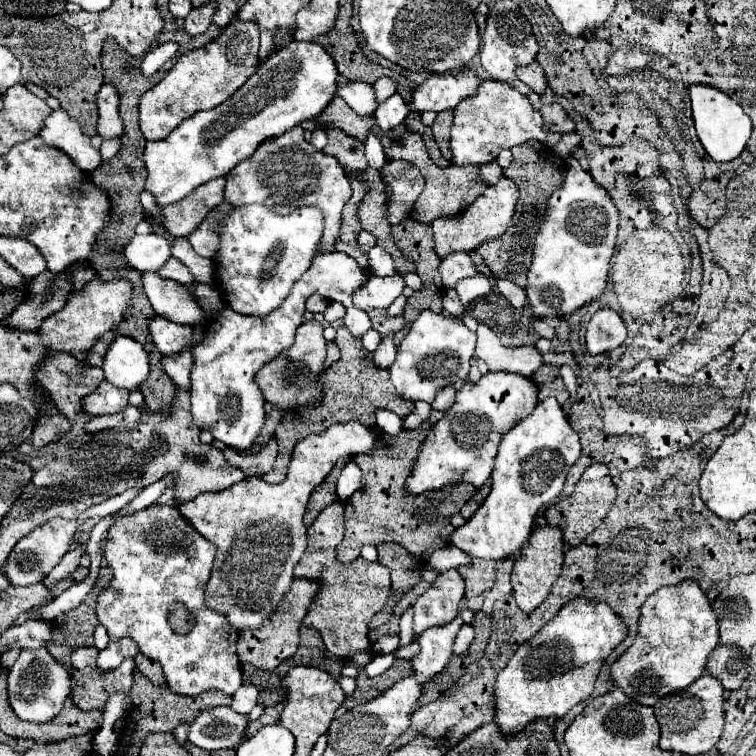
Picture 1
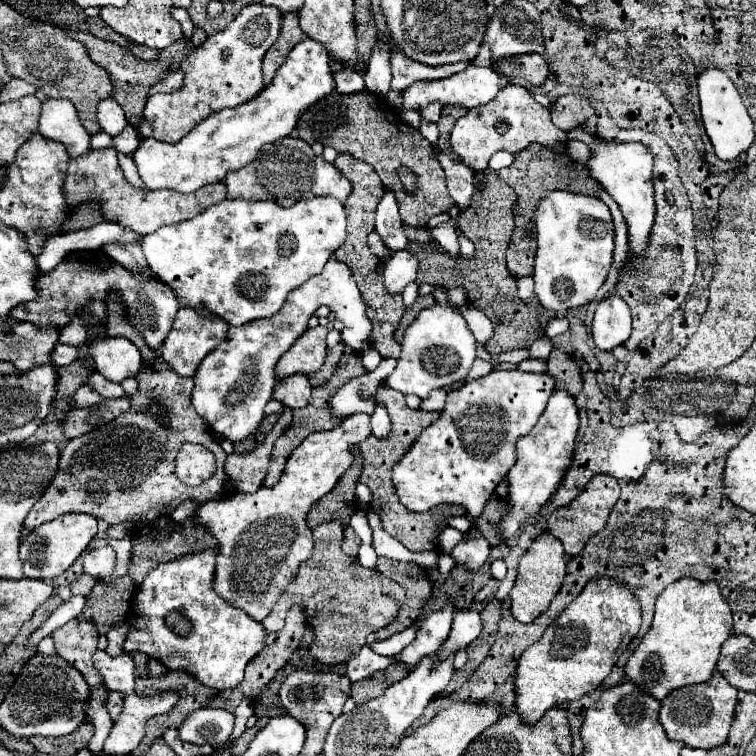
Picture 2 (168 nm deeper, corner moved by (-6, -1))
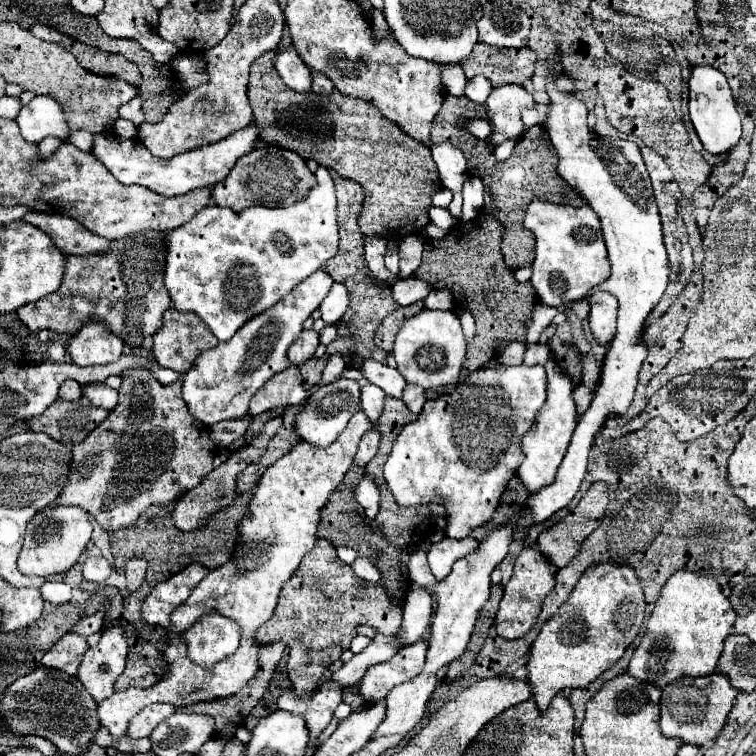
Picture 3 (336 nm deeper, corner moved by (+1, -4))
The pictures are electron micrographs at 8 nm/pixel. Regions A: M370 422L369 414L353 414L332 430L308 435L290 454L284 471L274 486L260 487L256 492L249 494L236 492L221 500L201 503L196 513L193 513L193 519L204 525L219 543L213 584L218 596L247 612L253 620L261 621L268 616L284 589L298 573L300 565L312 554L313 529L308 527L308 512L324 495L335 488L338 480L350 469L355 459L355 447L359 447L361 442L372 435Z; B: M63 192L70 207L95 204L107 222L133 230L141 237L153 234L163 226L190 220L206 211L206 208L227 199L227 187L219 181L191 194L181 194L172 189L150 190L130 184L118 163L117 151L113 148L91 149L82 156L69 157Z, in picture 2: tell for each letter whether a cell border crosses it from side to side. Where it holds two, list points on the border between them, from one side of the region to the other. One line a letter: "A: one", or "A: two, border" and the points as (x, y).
A: one
B: one

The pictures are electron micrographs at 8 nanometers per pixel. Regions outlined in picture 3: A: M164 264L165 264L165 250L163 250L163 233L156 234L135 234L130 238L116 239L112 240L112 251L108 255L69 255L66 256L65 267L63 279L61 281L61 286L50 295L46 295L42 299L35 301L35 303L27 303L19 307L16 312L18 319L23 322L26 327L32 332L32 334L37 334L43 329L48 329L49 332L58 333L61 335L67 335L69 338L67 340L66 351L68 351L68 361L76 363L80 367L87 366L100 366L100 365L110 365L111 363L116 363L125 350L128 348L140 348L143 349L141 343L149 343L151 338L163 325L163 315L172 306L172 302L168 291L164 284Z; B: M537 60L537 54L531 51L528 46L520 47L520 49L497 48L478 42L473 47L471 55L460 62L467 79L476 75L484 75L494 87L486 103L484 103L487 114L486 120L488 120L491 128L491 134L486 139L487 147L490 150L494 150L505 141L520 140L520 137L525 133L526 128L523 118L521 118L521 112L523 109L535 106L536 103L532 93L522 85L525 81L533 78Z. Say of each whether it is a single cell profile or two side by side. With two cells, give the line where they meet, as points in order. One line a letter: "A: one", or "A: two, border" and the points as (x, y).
A: two, border (69, 337), (87, 322), (95, 319), (103, 323), (125, 346)
B: two, border (521, 86), (515, 83), (508, 83), (494, 88)

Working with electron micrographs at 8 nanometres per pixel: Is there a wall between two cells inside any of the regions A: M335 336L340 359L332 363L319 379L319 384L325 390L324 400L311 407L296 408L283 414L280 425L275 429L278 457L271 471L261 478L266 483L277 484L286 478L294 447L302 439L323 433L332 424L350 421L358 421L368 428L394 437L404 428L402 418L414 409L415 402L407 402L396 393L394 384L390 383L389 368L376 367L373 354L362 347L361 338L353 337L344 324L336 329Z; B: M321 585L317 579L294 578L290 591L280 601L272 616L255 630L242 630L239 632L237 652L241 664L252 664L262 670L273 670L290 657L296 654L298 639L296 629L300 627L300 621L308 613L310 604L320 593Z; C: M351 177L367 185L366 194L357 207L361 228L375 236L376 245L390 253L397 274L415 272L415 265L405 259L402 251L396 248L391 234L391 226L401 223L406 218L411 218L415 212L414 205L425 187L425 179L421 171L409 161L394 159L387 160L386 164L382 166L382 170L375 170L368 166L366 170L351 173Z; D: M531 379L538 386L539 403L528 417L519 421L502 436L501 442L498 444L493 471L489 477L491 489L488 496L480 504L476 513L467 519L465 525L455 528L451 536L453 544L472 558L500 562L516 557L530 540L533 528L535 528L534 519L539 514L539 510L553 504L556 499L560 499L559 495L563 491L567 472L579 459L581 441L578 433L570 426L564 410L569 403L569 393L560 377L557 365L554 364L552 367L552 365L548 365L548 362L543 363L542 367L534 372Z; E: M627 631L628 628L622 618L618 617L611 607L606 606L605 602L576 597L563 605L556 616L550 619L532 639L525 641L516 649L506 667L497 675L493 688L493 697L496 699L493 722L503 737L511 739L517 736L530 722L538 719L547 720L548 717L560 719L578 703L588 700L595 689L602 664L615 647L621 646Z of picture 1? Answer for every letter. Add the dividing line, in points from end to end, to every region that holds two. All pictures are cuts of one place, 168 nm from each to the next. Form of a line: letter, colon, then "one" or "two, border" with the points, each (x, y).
A: two, border (401, 418), (392, 410), (380, 408), (375, 413), (375, 427)
B: one
C: two, border (379, 170), (379, 176), (386, 189), (384, 198), (386, 220), (391, 225)
D: two, border (539, 401), (548, 396), (553, 396), (563, 407)
E: one

